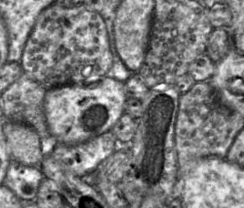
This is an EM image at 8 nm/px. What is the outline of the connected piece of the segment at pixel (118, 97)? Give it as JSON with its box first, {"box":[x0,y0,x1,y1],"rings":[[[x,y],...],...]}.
{"box":[43,76,126,146],"rings":[[[105,76],[96,87],[63,85],[47,89],[43,106],[50,135],[58,143],[74,146],[111,131],[125,113],[126,100],[125,84],[111,76]]]}

